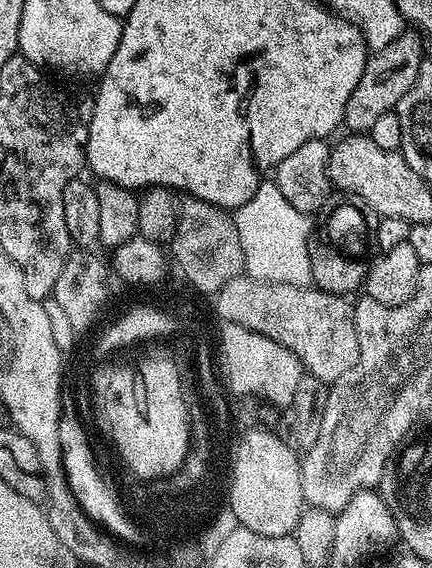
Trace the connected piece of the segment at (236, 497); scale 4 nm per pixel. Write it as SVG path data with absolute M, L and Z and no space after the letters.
M246 430L248 436L241 445L238 455L236 482L233 493L228 497L231 507L239 517L239 521L247 529L255 533L263 533L263 537L283 537L293 535L299 525L299 517L307 504L303 497L301 484L301 459L298 452L289 446L284 438L272 435L269 431Z

